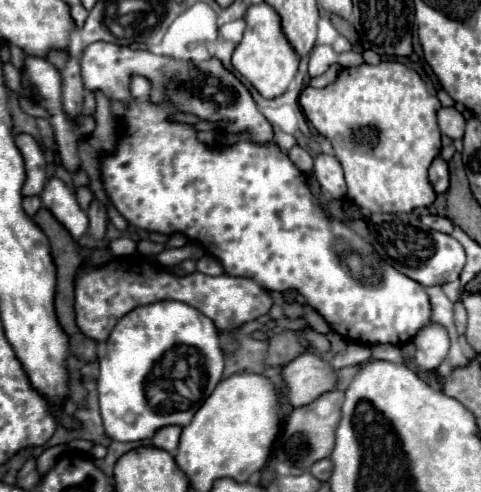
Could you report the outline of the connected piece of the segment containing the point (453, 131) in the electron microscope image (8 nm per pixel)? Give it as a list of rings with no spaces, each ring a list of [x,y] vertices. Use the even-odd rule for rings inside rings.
[[[440,108],[438,110],[438,126],[440,126],[440,132],[450,136],[452,140],[462,138],[462,134],[464,134],[464,116],[456,108]]]

